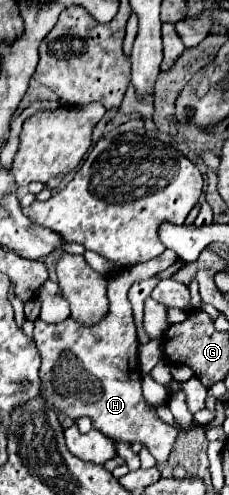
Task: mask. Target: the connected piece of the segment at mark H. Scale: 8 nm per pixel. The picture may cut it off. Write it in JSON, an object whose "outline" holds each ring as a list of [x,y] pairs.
{"outline":[[[165,250],[159,258],[137,264],[113,276],[107,288],[109,312],[91,328],[73,322],[73,318],[67,318],[61,324],[47,324],[39,318],[33,322],[33,338],[41,354],[41,396],[47,400],[47,404],[73,420],[81,416],[91,418],[93,428],[111,440],[129,444],[140,442],[155,456],[157,464],[165,464],[175,444],[177,430],[167,426],[141,396],[141,368],[137,358],[139,340],[127,292],[133,282],[167,270],[175,260],[177,252]]]}

